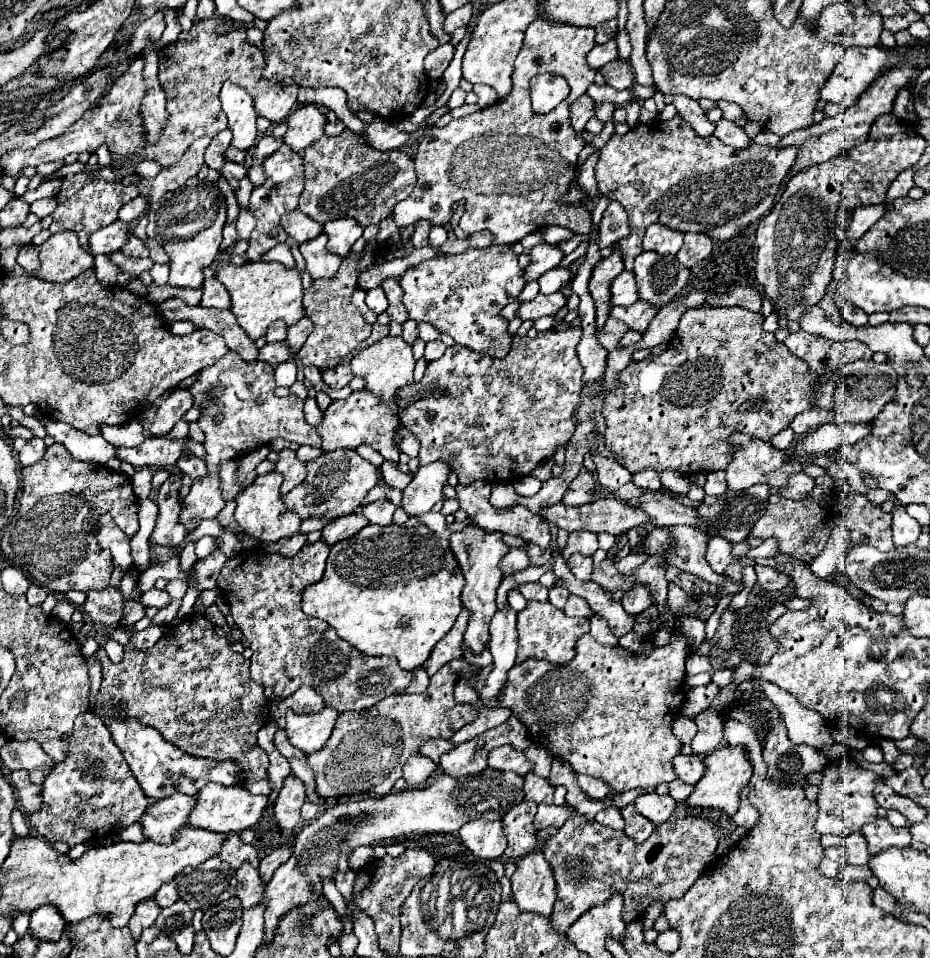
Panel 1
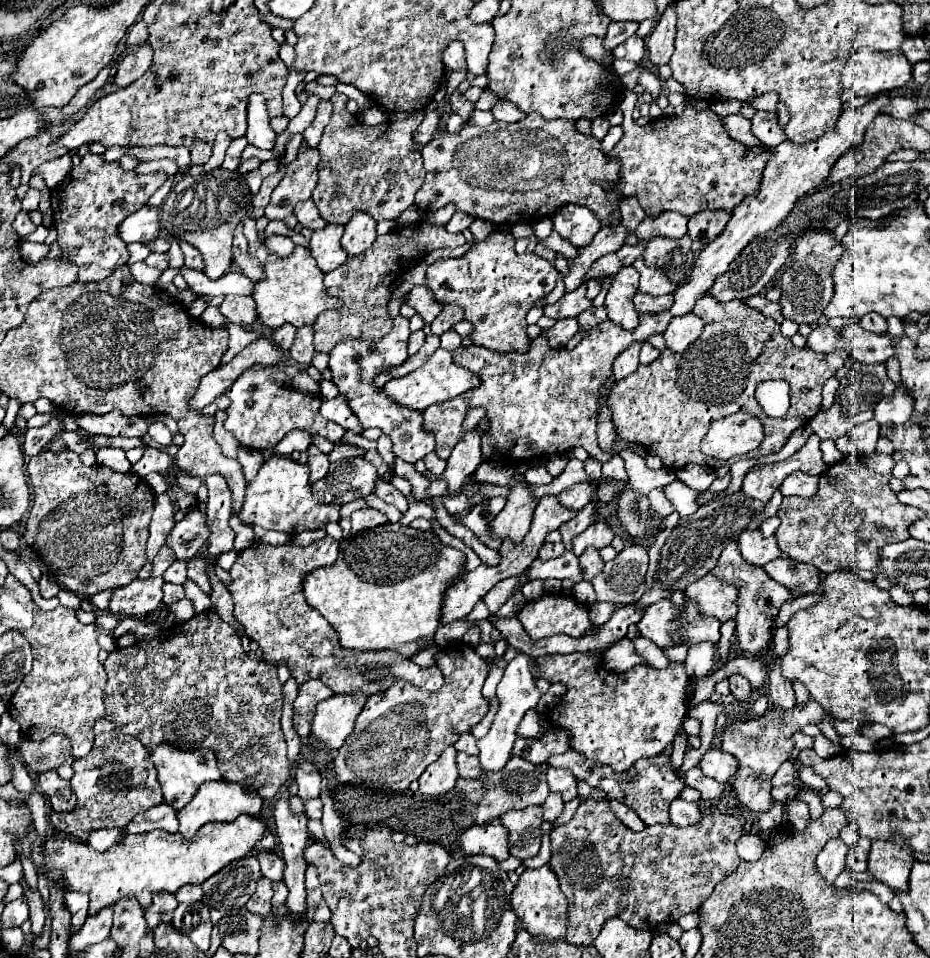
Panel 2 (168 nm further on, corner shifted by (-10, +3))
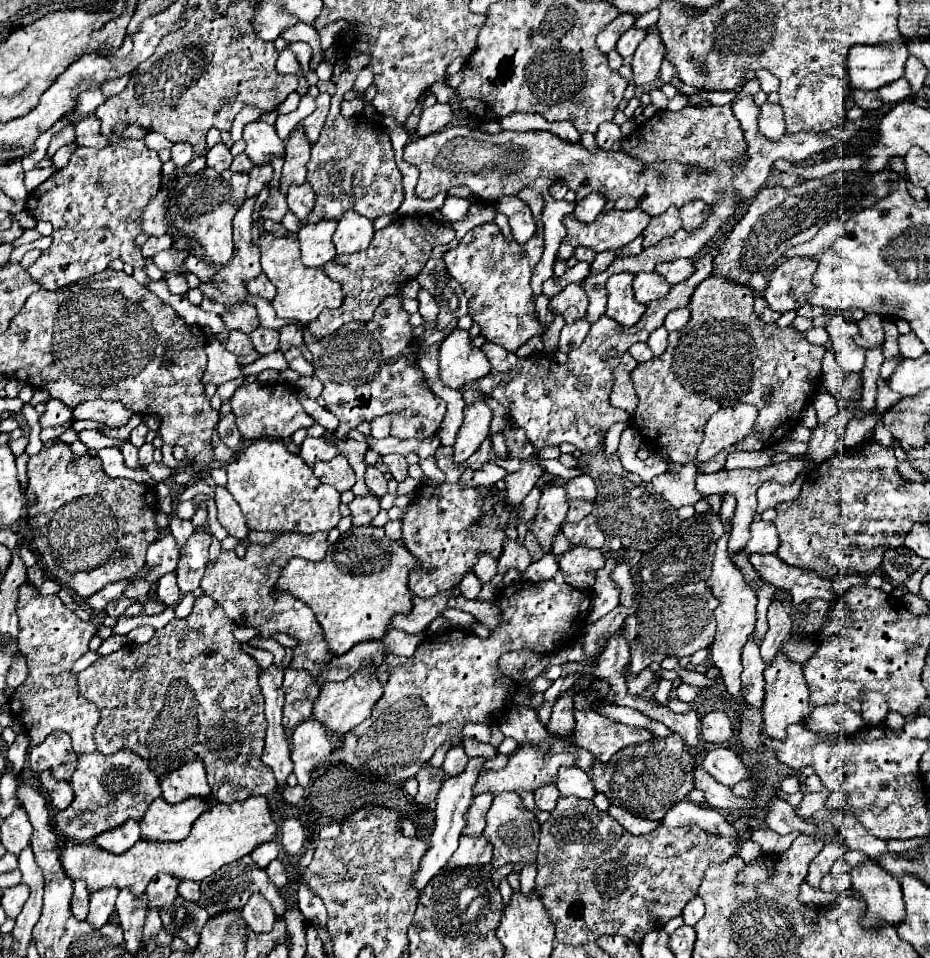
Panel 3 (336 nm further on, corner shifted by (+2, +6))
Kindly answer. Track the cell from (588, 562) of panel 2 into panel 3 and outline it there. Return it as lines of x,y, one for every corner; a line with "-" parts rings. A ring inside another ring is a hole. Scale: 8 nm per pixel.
573,547
559,559
559,571
565,577
565,583
577,589
591,589
595,583
595,571
605,563
605,555
599,549
591,547

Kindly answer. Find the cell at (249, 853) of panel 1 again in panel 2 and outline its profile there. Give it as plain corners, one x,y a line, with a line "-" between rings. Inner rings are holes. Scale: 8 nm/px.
253,850
251,856
255,856
259,860
261,872
265,878
269,880
281,880
283,878
283,858
277,850

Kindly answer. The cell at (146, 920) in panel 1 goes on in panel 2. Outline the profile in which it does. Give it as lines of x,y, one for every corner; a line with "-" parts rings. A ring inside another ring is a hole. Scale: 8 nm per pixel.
159,892
155,894
153,898
153,904
145,910
145,920
147,920
147,926
153,930
157,924
161,922
171,922
173,918
173,910
179,902
175,900
173,894
169,892

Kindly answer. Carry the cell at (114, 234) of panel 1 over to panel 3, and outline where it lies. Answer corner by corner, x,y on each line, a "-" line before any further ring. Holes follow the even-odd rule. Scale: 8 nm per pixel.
161,189
155,199
151,199
147,211
143,211
143,231
147,235
161,237
169,231
169,225
165,221
165,201
167,201
167,189

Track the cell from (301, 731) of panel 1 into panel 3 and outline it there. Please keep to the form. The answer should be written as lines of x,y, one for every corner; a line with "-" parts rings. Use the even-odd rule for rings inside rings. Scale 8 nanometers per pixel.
365,661
347,681
343,683
327,683
321,687
321,695
315,701
313,707
313,717
327,727
329,733
333,735
345,735
353,727
357,727
361,721
371,715
373,705
381,699
383,695
383,685
377,679
377,665
371,661

